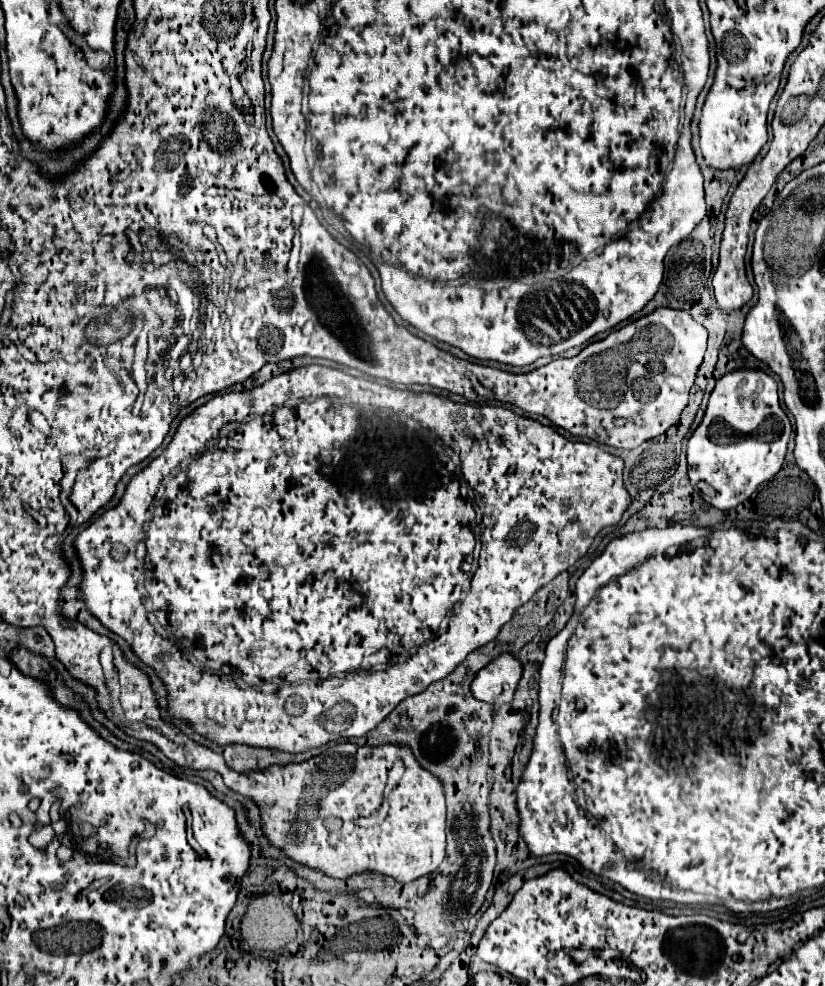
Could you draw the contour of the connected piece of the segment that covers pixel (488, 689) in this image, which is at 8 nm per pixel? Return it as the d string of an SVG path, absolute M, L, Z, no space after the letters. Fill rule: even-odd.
M499 656L487 664L487 668L479 670L475 680L471 682L471 694L487 704L501 706L513 700L517 682L521 680L523 666L515 656Z

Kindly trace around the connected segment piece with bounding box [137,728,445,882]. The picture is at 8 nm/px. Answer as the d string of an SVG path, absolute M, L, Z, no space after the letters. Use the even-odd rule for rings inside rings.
M141 728L137 738L155 744L169 760L183 768L213 768L221 772L225 786L233 792L239 792L261 808L261 828L265 838L271 846L285 850L285 856L297 864L307 868L319 870L329 878L345 880L361 872L375 872L389 876L397 882L411 882L429 872L433 872L445 858L445 794L435 776L431 772L419 768L417 760L407 752L407 748L397 744L385 744L377 748L369 746L355 746L355 744L339 744L335 750L329 750L321 756L315 756L301 764L287 764L287 766L271 766L259 772L235 772L227 768L221 754L213 752L211 748L199 746L187 736L181 736L179 742L169 740L157 728ZM395 760L403 760L405 772L397 788L389 794L389 810L387 816L377 820L373 814L381 808L383 790L387 782L387 772L391 770Z

